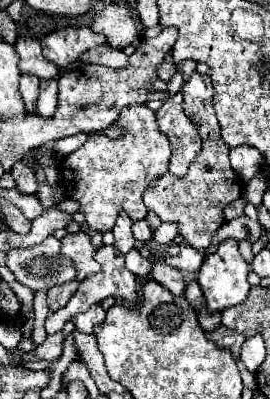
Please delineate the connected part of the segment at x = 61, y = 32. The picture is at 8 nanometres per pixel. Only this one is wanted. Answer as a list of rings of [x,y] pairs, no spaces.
[[[89,27],[57,29],[41,41],[43,55],[59,69],[67,69],[69,65],[77,63],[85,51],[101,43],[105,43],[105,35],[93,33]]]

